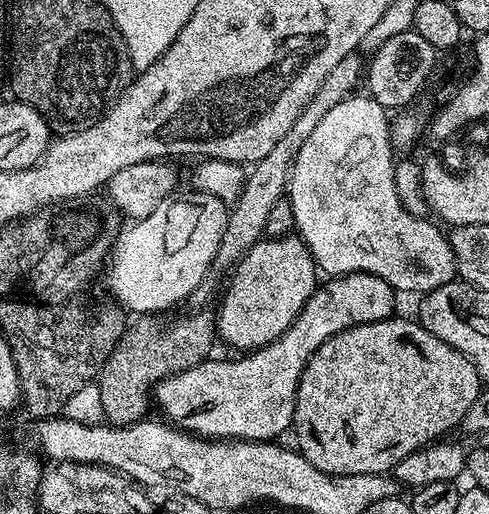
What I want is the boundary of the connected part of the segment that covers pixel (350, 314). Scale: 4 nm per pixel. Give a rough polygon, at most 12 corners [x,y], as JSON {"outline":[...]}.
{"outline":[[337,275],[265,347],[160,380],[171,426],[279,440],[312,354],[391,319],[397,292]]}

